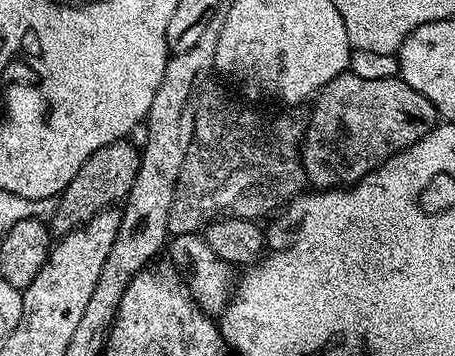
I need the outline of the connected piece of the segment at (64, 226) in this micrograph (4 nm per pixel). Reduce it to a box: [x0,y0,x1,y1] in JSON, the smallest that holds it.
[51,139,141,233]

